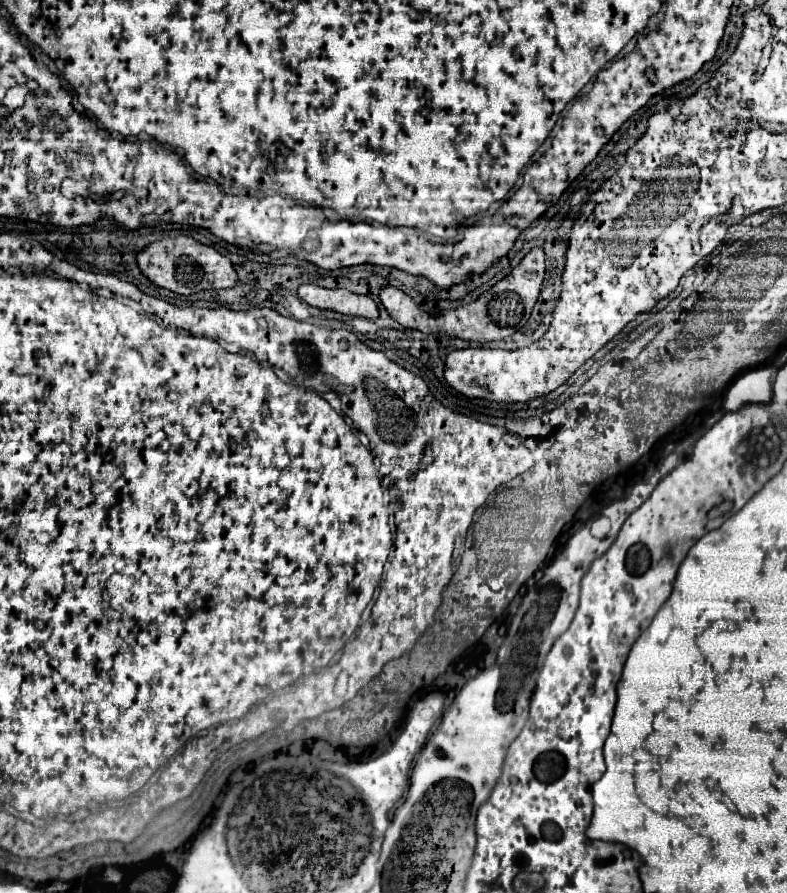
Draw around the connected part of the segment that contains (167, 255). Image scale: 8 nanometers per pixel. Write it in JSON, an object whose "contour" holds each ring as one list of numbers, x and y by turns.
{"contour":[[178,235,178,237,166,237,158,239,150,245,146,245,138,253,138,267,140,271,156,285,170,289,180,295,192,295,202,289,224,289,234,287,238,281,238,275,230,263,228,257,220,255,214,247,202,245,194,241,192,237]]}

